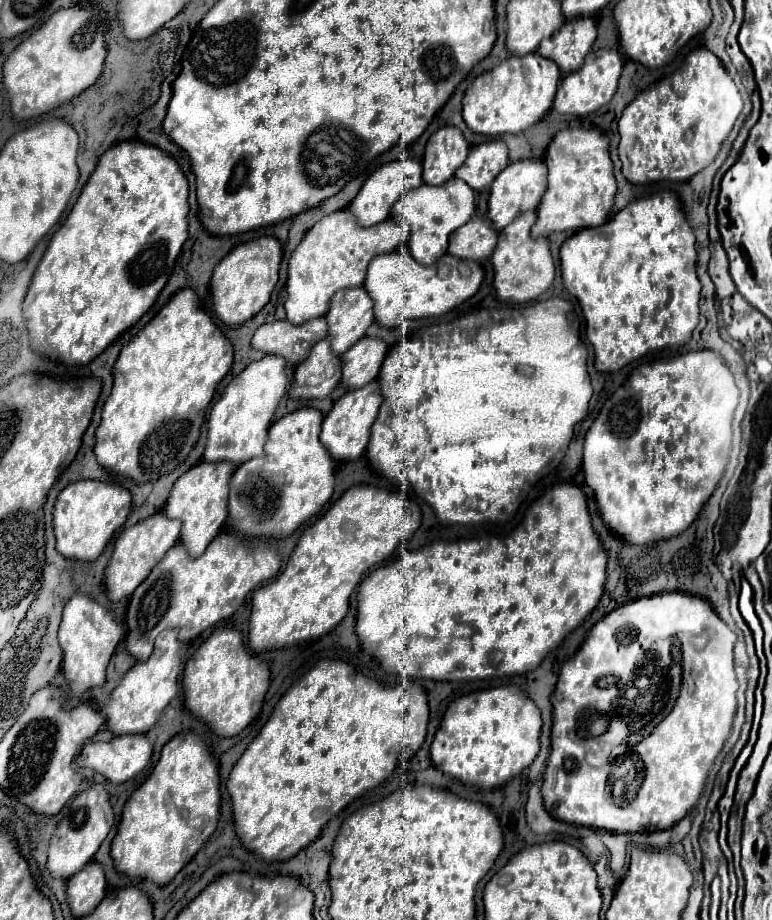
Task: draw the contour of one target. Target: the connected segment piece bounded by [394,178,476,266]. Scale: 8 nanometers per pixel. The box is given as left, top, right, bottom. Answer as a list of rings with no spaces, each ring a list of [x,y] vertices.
[[[450,178],[442,186],[428,186],[422,184],[420,188],[404,194],[396,204],[394,204],[394,216],[404,220],[410,226],[410,250],[416,262],[424,266],[436,264],[440,256],[446,254],[448,248],[448,236],[458,228],[464,226],[470,216],[474,214],[474,190],[458,178]]]

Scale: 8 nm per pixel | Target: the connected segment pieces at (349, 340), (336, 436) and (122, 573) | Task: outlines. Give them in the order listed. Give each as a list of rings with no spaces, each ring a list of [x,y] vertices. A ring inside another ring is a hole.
[[[362,286],[336,292],[330,298],[326,320],[332,352],[340,356],[352,344],[356,344],[366,334],[368,326],[374,322],[372,300],[368,292]]]
[[[370,382],[368,386],[356,388],[346,392],[336,404],[334,408],[326,414],[324,424],[322,424],[322,434],[320,434],[320,442],[326,446],[328,454],[336,460],[336,462],[348,462],[348,460],[358,460],[368,444],[370,438],[370,428],[378,416],[382,404],[382,394],[380,394],[380,386],[378,382]]]
[[[158,512],[130,528],[126,528],[116,544],[114,544],[114,554],[104,570],[104,586],[108,592],[108,598],[112,602],[130,598],[132,592],[144,582],[144,578],[150,574],[150,570],[160,562],[160,558],[178,542],[180,536],[180,522],[166,518],[164,512]]]

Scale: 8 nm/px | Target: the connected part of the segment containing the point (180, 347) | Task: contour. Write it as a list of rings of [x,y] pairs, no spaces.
[[[178,290],[156,318],[122,348],[114,364],[114,386],[96,430],[98,462],[136,482],[154,482],[170,474],[196,444],[206,408],[230,366],[232,346],[226,336],[200,308],[194,290]]]

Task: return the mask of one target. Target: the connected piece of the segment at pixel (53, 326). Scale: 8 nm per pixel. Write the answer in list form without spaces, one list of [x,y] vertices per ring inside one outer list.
[[[124,140],[124,142],[114,144],[110,150],[106,150],[100,156],[100,162],[98,162],[96,170],[88,178],[82,194],[76,200],[76,204],[74,204],[72,212],[68,214],[66,222],[54,232],[54,236],[52,236],[52,240],[48,244],[48,250],[44,252],[38,268],[34,272],[28,294],[24,298],[24,308],[22,310],[24,310],[24,322],[26,322],[26,328],[28,328],[32,350],[46,356],[46,358],[60,360],[60,362],[64,362],[68,366],[84,366],[84,364],[92,362],[98,354],[102,354],[124,330],[132,328],[152,308],[152,304],[156,302],[156,296],[160,294],[160,290],[164,288],[164,284],[168,282],[168,278],[170,278],[170,274],[174,270],[174,260],[180,254],[180,248],[188,238],[186,216],[188,216],[188,180],[186,180],[184,172],[180,170],[180,166],[164,150],[160,150],[158,146],[146,144],[142,140]]]

